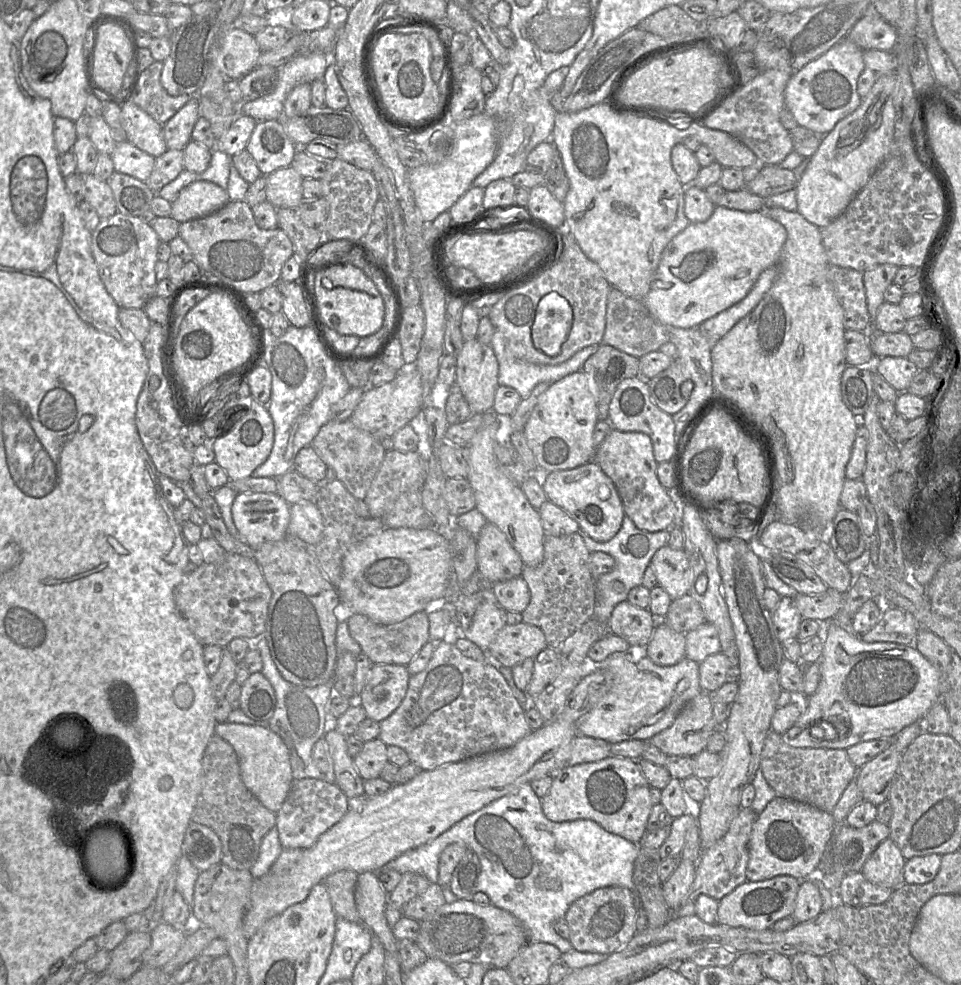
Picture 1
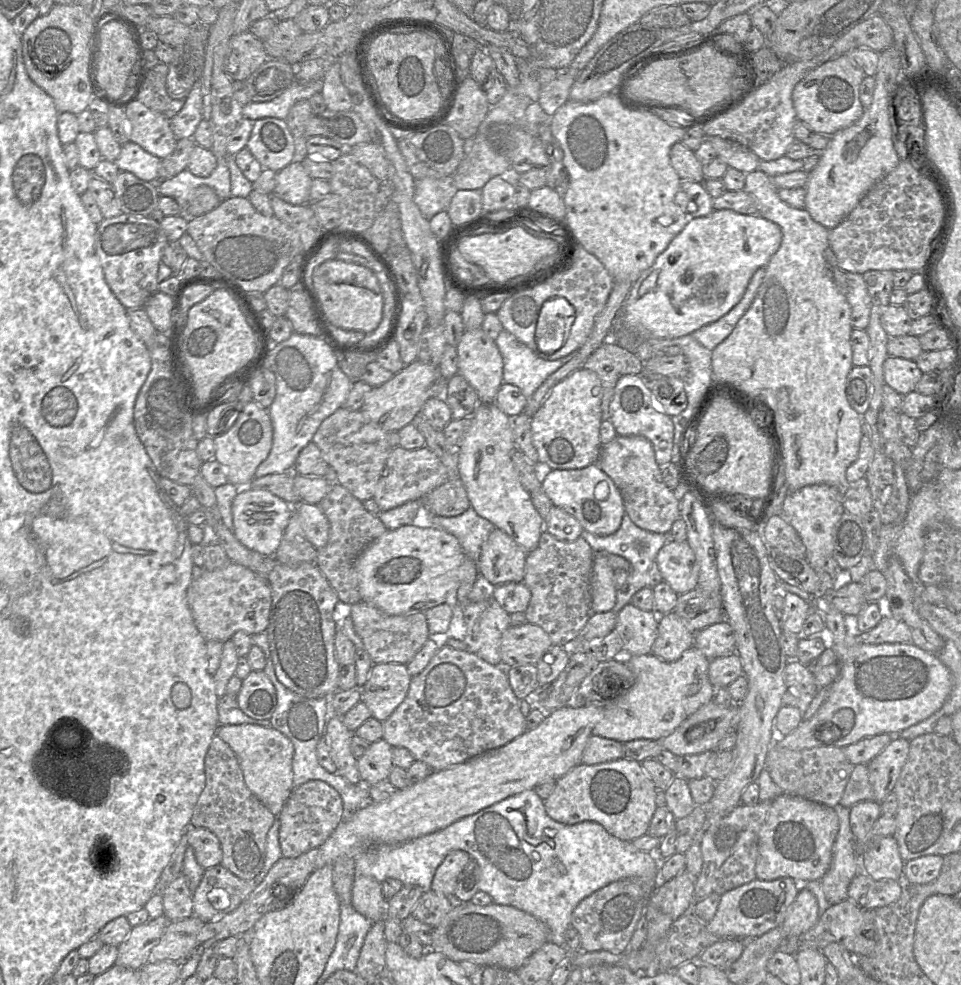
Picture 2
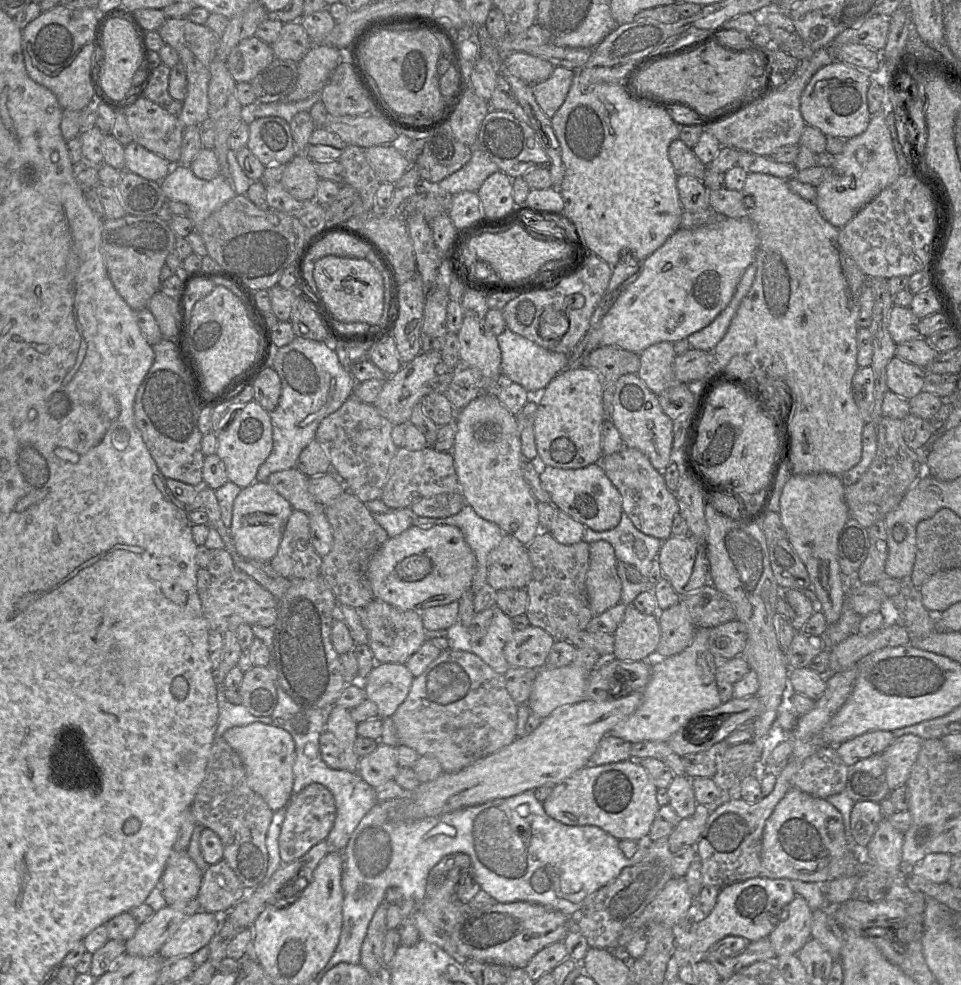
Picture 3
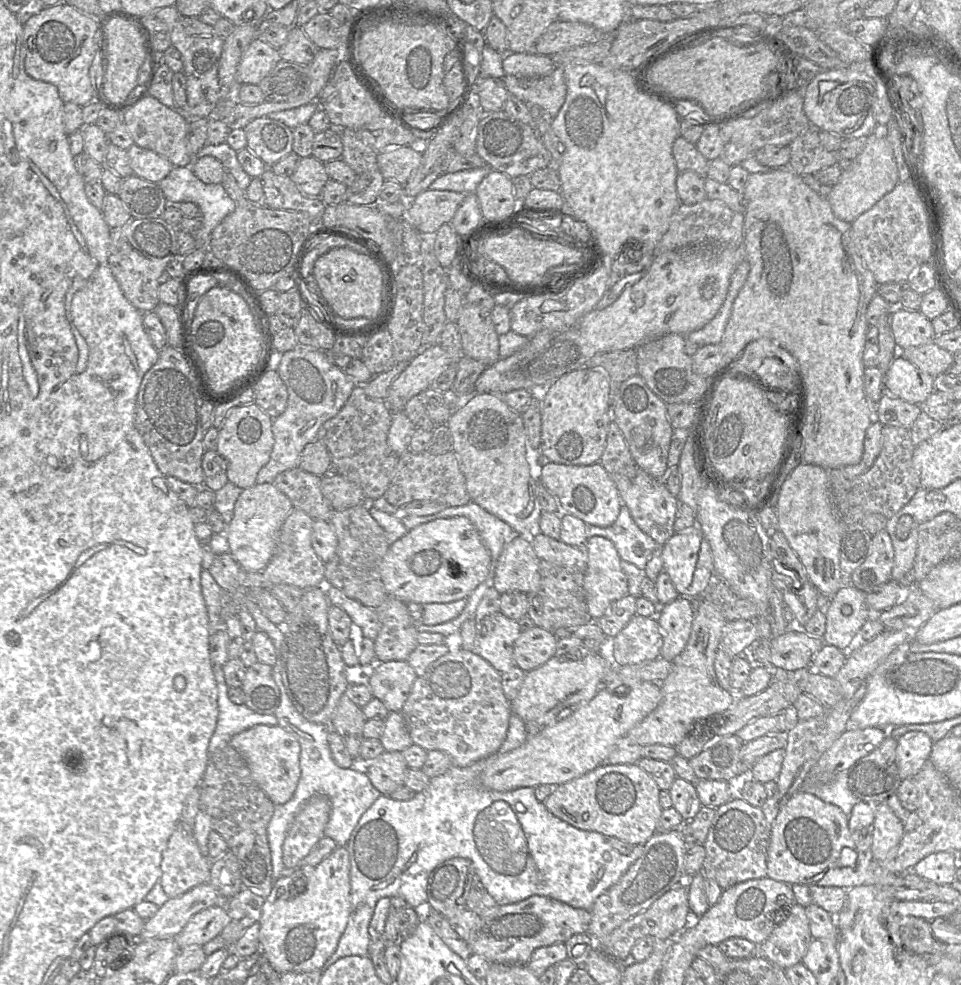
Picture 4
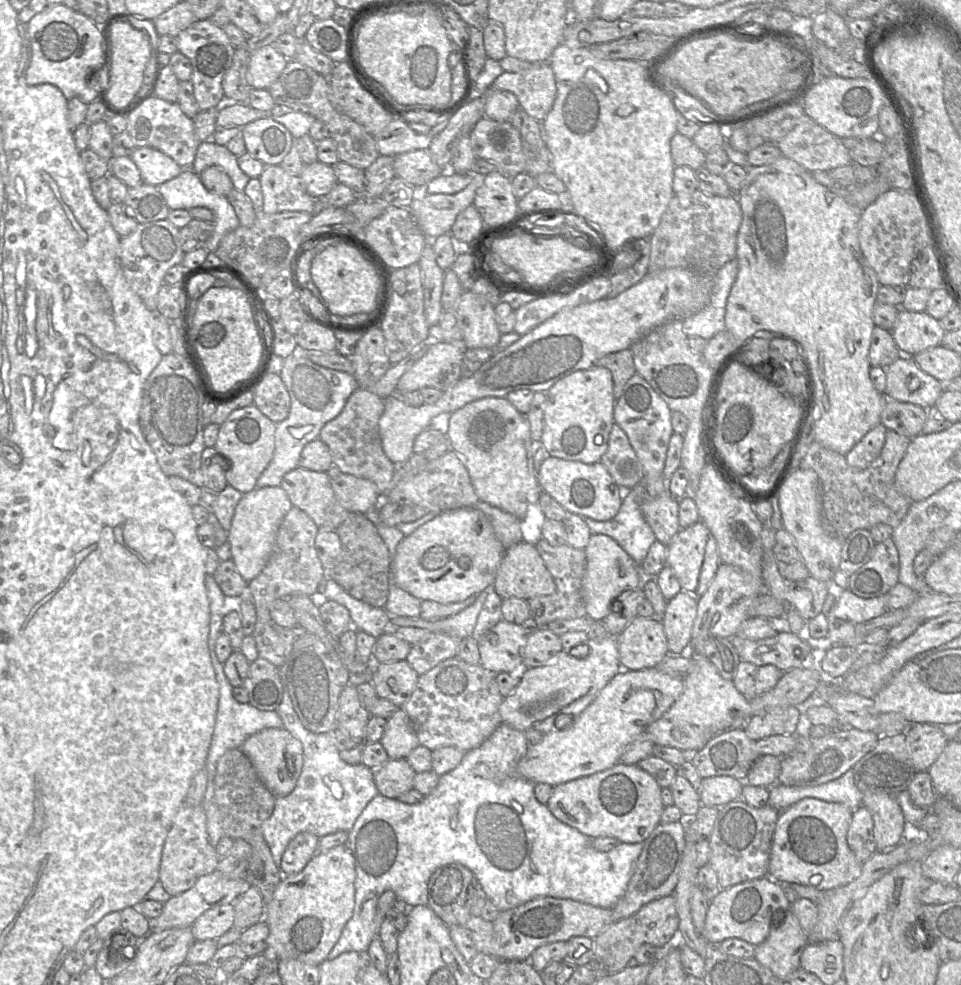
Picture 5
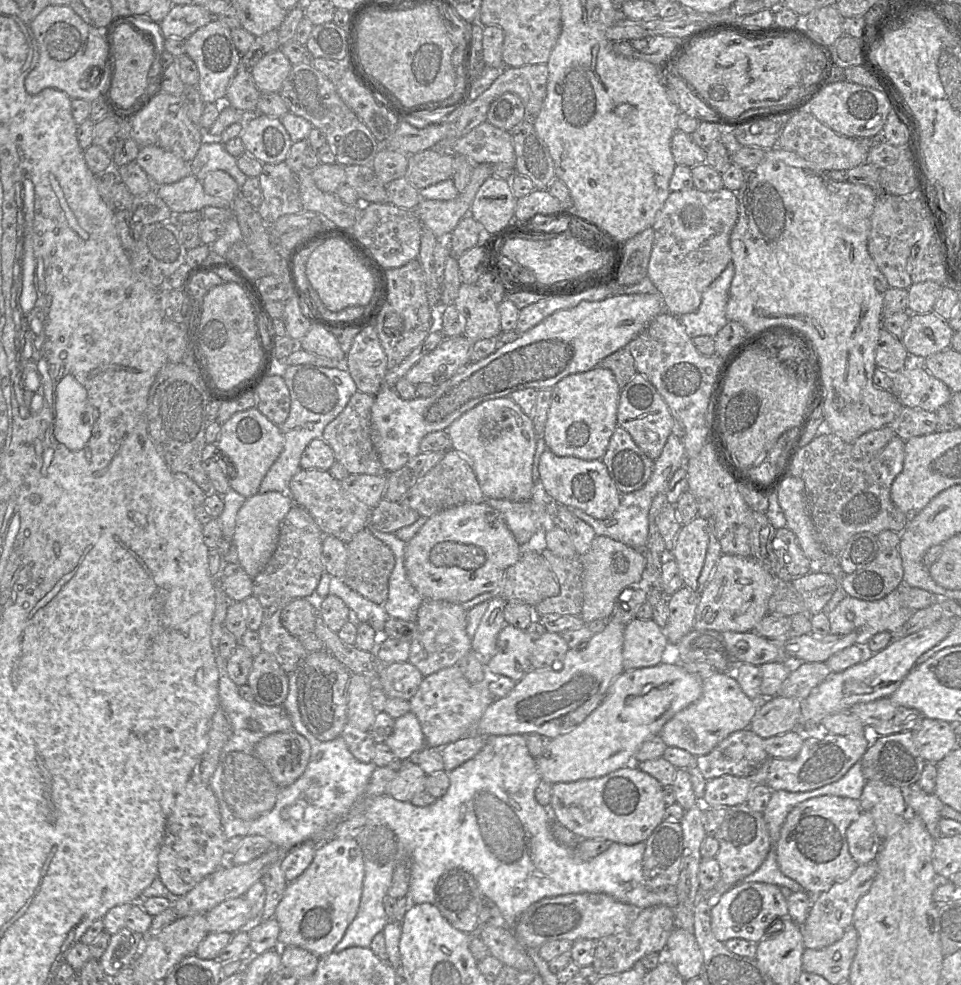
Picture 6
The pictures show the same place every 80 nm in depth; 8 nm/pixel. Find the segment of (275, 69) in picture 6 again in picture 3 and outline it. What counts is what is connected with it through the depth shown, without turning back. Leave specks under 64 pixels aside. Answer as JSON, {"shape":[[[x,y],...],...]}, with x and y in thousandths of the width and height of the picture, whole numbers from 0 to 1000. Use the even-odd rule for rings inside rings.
{"shape":[[[262,37],[253,40],[237,56],[235,67],[246,84],[260,83],[286,57],[282,46]]]}

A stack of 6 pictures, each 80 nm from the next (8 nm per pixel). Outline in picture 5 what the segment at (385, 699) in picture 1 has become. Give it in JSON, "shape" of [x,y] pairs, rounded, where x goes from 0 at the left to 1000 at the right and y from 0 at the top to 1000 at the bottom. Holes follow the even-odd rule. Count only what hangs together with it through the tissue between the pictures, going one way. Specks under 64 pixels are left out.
{"shape":[[[422,670],[394,674],[386,694],[394,709],[406,711],[415,720],[430,704],[436,685]]]}

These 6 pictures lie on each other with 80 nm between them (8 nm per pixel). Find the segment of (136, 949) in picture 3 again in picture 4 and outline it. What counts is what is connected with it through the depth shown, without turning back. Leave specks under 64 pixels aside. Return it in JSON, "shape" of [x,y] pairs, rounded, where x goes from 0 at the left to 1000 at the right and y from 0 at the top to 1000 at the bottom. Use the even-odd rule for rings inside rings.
{"shape":[[[219,895],[210,896],[186,911],[176,912],[159,931],[151,935],[144,953],[181,952],[204,927],[234,919],[235,914]]]}

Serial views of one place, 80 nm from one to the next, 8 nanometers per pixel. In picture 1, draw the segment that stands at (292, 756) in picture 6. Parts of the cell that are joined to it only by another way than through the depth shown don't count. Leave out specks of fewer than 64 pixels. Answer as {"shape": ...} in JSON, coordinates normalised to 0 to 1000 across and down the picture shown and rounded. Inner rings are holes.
{"shape":[[[239,733],[226,734],[224,745],[243,759],[249,772],[251,791],[256,800],[275,819],[287,826],[306,793],[301,761],[293,749],[281,740]]]}

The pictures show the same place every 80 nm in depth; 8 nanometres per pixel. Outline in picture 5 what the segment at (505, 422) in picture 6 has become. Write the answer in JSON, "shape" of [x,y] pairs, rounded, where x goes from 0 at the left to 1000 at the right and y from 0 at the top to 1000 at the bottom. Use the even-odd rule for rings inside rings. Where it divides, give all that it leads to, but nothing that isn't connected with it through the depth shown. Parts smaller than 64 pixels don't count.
{"shape":[[[505,403],[487,409],[469,419],[462,426],[462,441],[473,458],[482,467],[490,490],[499,509],[506,510],[540,527],[544,527],[552,513],[561,512],[563,495],[556,481],[554,445],[552,431],[527,403]]]}

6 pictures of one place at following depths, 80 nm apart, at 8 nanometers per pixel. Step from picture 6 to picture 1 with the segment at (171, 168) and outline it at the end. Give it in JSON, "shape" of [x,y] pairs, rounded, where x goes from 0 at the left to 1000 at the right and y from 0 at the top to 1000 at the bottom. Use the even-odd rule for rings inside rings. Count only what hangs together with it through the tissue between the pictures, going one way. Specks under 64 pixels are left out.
{"shape":[[[132,142],[122,145],[114,158],[120,174],[135,178],[149,185],[155,181],[161,166],[159,158]]]}

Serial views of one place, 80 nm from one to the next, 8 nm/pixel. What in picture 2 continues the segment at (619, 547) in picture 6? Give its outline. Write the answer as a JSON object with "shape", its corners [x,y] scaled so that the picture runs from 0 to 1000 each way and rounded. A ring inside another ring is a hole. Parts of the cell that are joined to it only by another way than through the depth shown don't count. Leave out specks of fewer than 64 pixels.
{"shape":[[[619,561],[614,585],[614,603],[618,622],[637,620],[641,612],[639,578],[633,572],[635,561]]]}

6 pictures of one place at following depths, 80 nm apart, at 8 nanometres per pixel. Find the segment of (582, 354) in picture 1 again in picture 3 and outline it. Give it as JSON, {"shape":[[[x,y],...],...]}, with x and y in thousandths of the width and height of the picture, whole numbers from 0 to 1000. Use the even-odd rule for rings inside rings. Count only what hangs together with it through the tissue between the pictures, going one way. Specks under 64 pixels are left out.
{"shape":[[[529,333],[517,341],[517,346],[524,387],[542,391],[550,399],[552,406],[559,406],[558,398],[567,395],[580,380],[592,372],[592,359],[571,356]]]}

